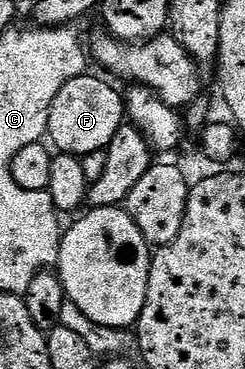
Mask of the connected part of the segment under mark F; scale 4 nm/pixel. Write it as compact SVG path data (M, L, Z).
M84 74L73 78L73 82L65 82L65 86L61 86L61 94L53 98L53 106L49 110L47 136L56 149L59 147L60 153L82 158L94 152L102 152L110 146L113 134L117 134L117 130L125 123L125 100L121 92L113 85L91 75Z

